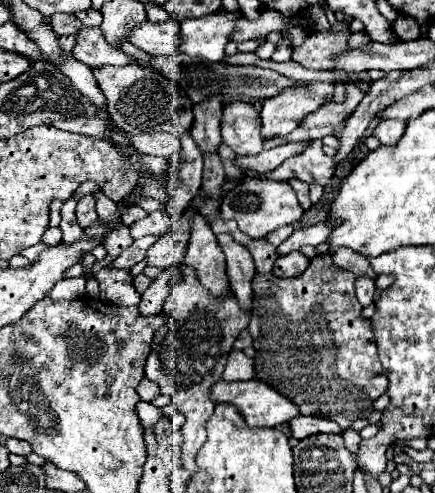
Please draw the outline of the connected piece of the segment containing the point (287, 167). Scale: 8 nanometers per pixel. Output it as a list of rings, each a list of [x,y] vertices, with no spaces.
[[[313,140],[313,144],[303,154],[285,160],[283,166],[275,168],[269,174],[259,174],[247,169],[243,169],[242,174],[258,179],[279,180],[279,182],[287,182],[291,178],[297,178],[307,184],[325,186],[331,180],[331,176],[337,168],[337,162],[333,160],[333,156],[325,156],[321,146],[323,146],[321,140]]]

